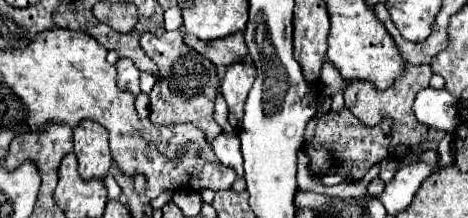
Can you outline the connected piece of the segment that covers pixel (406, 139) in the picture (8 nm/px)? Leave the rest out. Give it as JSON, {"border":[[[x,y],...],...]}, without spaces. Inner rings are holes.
{"border":[[[408,65],[402,71],[402,75],[394,81],[394,85],[388,87],[386,91],[378,91],[368,81],[352,81],[348,85],[348,89],[344,91],[346,109],[350,109],[354,113],[354,117],[358,117],[366,125],[376,125],[376,123],[382,121],[382,117],[392,117],[394,119],[394,127],[392,127],[390,155],[394,159],[402,159],[408,149],[414,149],[422,141],[428,139],[428,129],[426,129],[426,125],[418,125],[418,119],[414,117],[414,111],[412,111],[412,103],[414,103],[416,93],[420,89],[426,89],[428,87],[430,77],[432,77],[430,65]]]}

